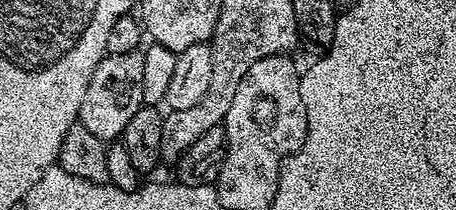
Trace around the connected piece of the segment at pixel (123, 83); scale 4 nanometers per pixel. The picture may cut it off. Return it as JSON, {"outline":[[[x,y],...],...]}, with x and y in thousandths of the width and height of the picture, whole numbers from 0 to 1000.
{"outline":[[[314,238],[257,262],[230,257],[228,286],[206,329],[197,405],[189,405],[189,462],[180,462],[173,600],[197,614],[206,652],[230,671],[254,671],[309,510],[314,481],[314,329],[318,248]]]}

